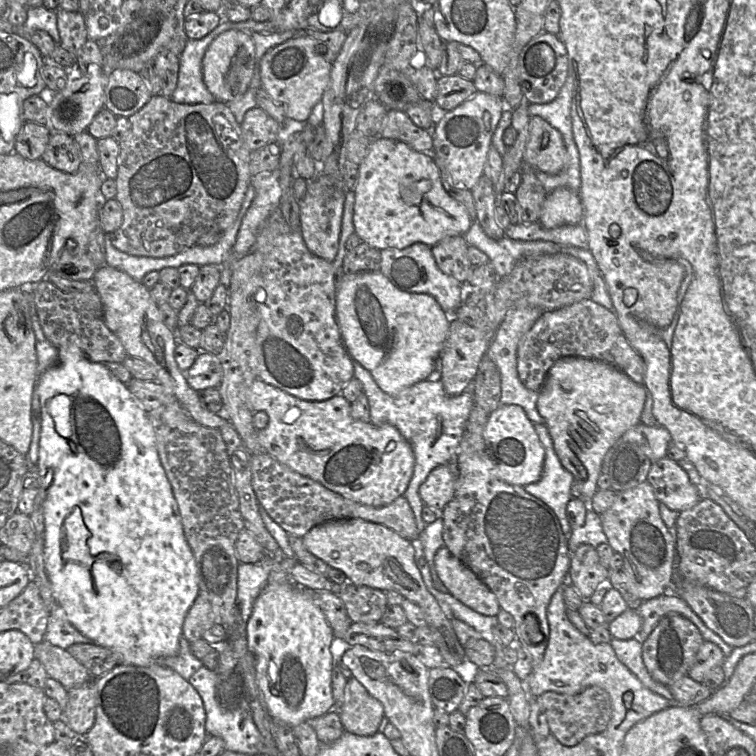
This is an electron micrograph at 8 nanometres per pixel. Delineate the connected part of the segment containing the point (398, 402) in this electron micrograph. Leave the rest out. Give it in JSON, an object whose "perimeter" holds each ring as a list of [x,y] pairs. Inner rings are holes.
{"perimeter":[[[353,360],[354,377],[361,382],[370,407],[370,423],[380,426],[390,424],[396,427],[402,436],[410,443],[414,456],[415,466],[413,476],[403,496],[411,506],[419,539],[424,552],[421,551],[421,569],[428,586],[433,586],[437,591],[447,593],[448,590],[442,583],[433,583],[431,570],[435,567],[434,558],[436,552],[445,546],[443,532],[443,510],[435,510],[436,520],[427,524],[422,519],[424,503],[419,495],[419,487],[427,479],[429,473],[436,467],[455,461],[460,442],[466,430],[466,424],[470,411],[475,405],[474,385],[471,383],[466,390],[457,396],[449,396],[441,382],[437,380],[424,380],[415,383],[397,394],[385,393],[375,382],[370,372],[357,361]]]}

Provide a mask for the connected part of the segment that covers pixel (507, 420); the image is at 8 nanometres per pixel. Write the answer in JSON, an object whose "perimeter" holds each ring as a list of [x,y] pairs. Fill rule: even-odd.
{"perimeter":[[[515,404],[499,405],[488,415],[483,431],[486,451],[494,461],[494,476],[511,484],[525,486],[538,481],[542,475],[545,450],[534,429],[534,423],[524,409]]]}

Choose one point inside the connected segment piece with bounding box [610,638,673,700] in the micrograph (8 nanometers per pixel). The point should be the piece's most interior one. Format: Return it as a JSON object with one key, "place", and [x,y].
{"place":[629,652]}

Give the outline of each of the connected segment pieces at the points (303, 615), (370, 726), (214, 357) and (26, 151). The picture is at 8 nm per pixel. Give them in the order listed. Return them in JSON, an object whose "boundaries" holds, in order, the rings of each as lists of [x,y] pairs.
{"boundaries":[[[[294,583],[267,584],[255,600],[246,633],[248,648],[255,661],[257,684],[274,719],[293,728],[336,707],[332,694],[333,656],[330,651],[334,635],[310,591]]],[[[354,676],[347,681],[346,696],[337,711],[344,730],[360,736],[378,732],[384,716],[382,704]]],[[[200,351],[192,366],[183,372],[188,384],[196,391],[218,387],[223,375],[218,354],[204,351]]],[[[24,121],[16,136],[14,152],[29,160],[40,159],[51,133],[51,129],[46,124]]]]}

